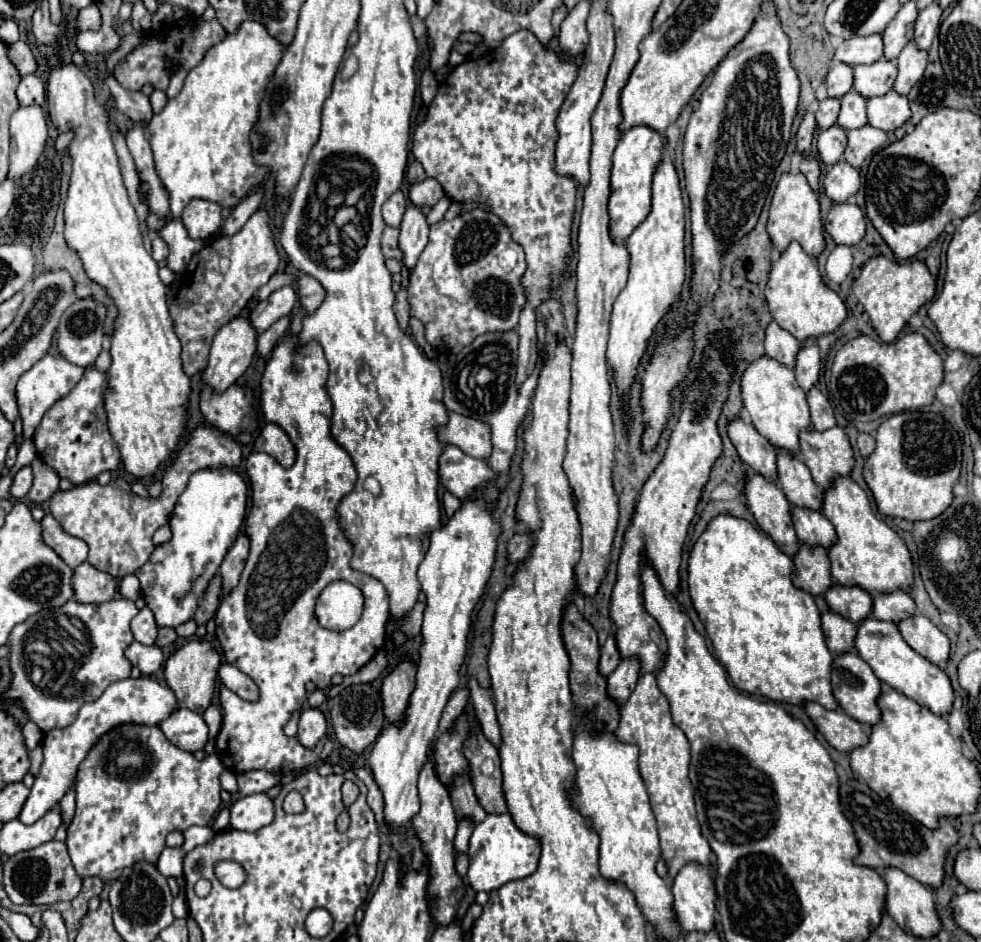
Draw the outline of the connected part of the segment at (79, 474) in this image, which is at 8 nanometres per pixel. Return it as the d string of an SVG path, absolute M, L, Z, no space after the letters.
M89 366L85 368L85 374L83 378L79 380L79 384L63 398L59 400L53 408L49 408L41 420L41 424L37 426L35 434L33 434L33 442L35 442L35 448L37 448L37 454L47 462L51 464L57 474L61 478L69 478L73 484L83 484L83 482L89 482L89 480L95 480L101 472L105 470L115 470L121 462L121 454L119 454L119 448L115 444L115 440L111 438L109 434L109 428L107 428L107 414L105 414L105 398L103 398L103 392L107 388L107 378L109 374L97 370L95 366Z

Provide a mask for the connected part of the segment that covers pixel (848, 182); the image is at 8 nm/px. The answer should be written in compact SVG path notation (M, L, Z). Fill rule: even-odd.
M839 160L837 164L829 166L823 186L833 202L847 202L859 190L861 174L847 160Z

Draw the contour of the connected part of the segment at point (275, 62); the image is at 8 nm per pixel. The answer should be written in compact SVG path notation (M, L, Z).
M241 22L239 30L227 34L219 44L211 46L205 52L203 60L187 72L181 92L171 98L159 114L151 118L149 128L153 132L151 148L155 154L155 168L169 192L173 218L179 218L183 208L193 198L211 200L223 208L233 208L247 196L251 188L263 182L269 168L255 164L249 134L259 120L259 104L269 84L269 76L279 66L283 50L285 46L277 38L273 38L267 26L263 26L261 22Z

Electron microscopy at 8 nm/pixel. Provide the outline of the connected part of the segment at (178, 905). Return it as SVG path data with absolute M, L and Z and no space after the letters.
M179 876L177 884L179 884L179 894L173 900L173 916L175 918L187 918L189 908L187 908L187 900L185 900L185 878Z

